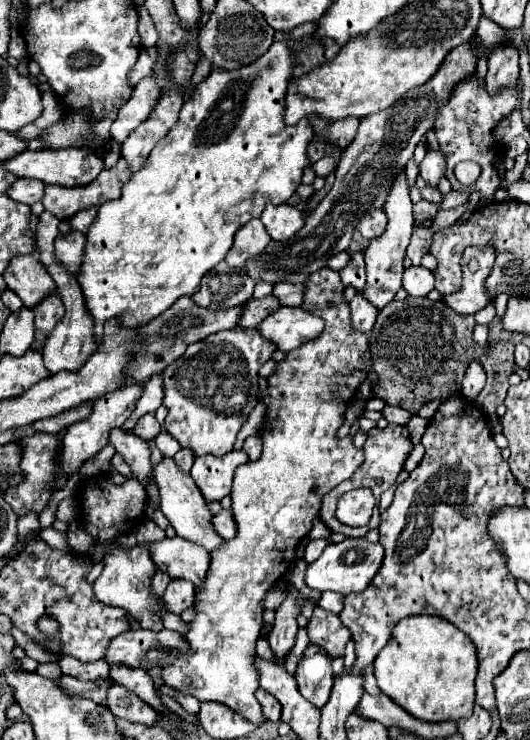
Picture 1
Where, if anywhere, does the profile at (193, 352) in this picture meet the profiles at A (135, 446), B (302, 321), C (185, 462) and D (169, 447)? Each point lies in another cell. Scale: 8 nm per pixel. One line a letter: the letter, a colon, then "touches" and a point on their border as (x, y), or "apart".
A: apart
B: touches (266, 339)
C: touches (189, 449)
D: touches (174, 437)

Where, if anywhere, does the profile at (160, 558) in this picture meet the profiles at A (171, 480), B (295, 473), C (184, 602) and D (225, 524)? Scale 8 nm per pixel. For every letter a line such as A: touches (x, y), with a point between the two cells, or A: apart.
A: touches (194, 542)
B: touches (205, 572)
C: touches (184, 579)
D: apart

